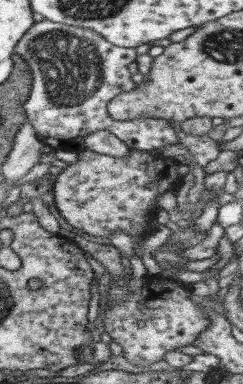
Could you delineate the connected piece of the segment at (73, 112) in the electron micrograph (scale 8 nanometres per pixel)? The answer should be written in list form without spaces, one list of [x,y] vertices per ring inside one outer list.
[[[46,18],[34,25],[22,36],[16,44],[18,54],[32,70],[34,83],[32,90],[24,103],[27,123],[32,125],[40,140],[56,151],[81,152],[85,149],[84,140],[90,132],[108,130],[118,136],[128,147],[152,151],[171,144],[180,143],[176,131],[170,122],[162,119],[139,118],[129,121],[117,121],[110,118],[107,106],[116,95],[128,92],[135,87],[128,66],[136,60],[134,48],[118,47],[102,38],[97,31],[82,27],[74,27],[65,23],[56,23]]]

